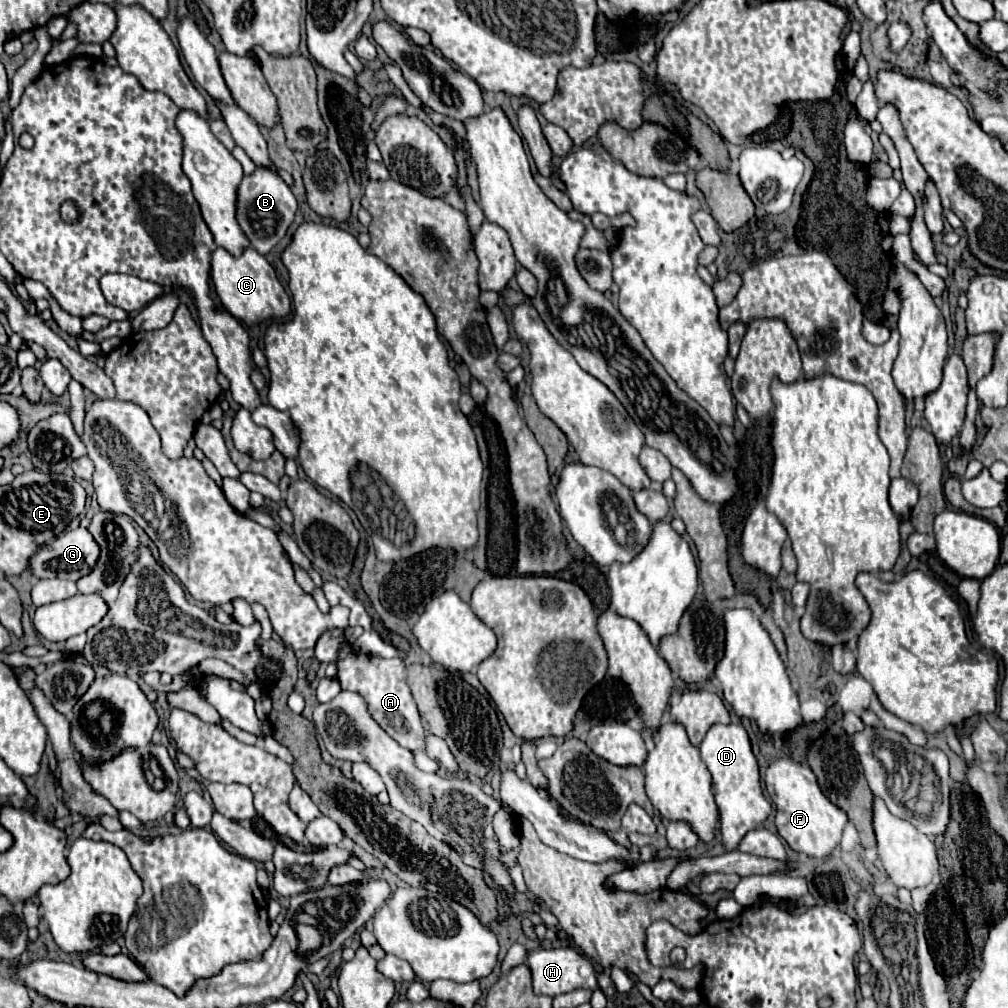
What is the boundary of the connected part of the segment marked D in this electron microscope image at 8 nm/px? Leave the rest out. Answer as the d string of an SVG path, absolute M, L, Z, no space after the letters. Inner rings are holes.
M714 724L708 734L704 736L700 744L702 752L702 762L710 770L714 782L714 800L720 810L720 834L726 850L734 850L742 836L760 826L768 814L772 812L770 802L764 798L762 788L760 788L760 776L758 776L758 764L750 748L748 734L742 724Z

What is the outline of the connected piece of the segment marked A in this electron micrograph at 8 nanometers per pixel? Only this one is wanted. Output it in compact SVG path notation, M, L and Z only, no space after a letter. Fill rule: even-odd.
M346 646L338 654L336 662L338 662L338 680L342 690L352 690L364 696L364 700L368 702L370 714L386 730L390 738L394 738L400 746L406 746L412 752L426 748L426 730L422 726L416 702L406 682L406 668L402 664L402 658L384 660L378 656L358 654L350 646Z

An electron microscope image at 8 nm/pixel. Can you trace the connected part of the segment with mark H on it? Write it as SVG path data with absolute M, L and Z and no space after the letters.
M568 946L534 950L528 956L526 966L532 970L532 986L538 996L558 996L578 988L596 988L592 962Z

